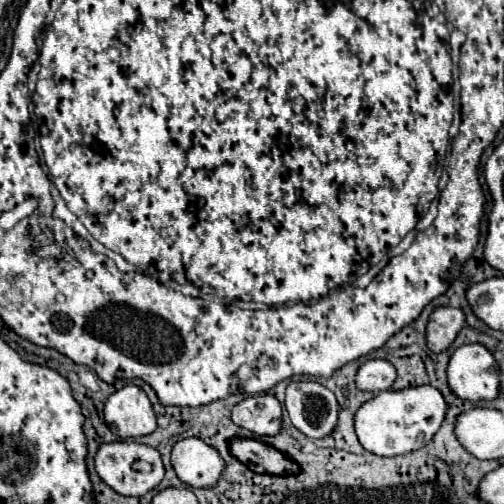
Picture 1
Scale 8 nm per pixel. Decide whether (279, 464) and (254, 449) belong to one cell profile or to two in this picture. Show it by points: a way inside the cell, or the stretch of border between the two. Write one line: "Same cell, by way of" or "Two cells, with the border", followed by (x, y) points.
Same cell, by way of (263, 454)

